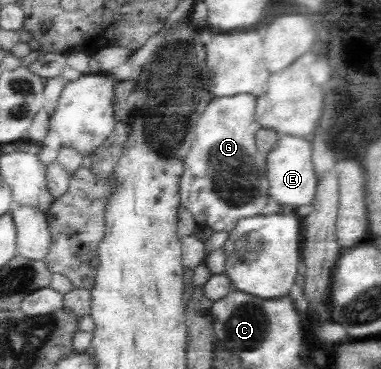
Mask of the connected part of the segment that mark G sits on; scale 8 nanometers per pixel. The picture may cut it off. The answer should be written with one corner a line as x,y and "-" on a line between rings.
240,93
234,96
213,97
196,123
196,139
184,157
184,171
178,183
181,204
192,213
197,224
204,224
213,231
227,231
228,234
243,217
260,215
266,207
269,193
267,175
267,154
257,148
254,141
260,124
255,118
257,96

